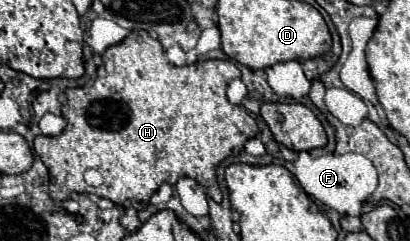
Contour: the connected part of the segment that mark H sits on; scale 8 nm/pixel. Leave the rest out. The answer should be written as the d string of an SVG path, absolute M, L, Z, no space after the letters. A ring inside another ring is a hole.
M131 31L131 35L121 43L109 47L103 55L103 65L91 87L67 89L67 115L63 107L63 117L67 121L65 131L59 137L35 137L35 153L41 157L49 169L49 195L55 201L67 199L71 193L95 193L97 197L111 199L115 205L131 207L141 211L149 205L151 195L163 185L175 185L179 177L191 177L201 183L213 201L221 201L221 191L217 187L215 169L217 165L234 153L235 147L243 148L247 139L257 137L259 129L255 119L245 111L245 107L231 105L227 101L225 89L231 79L241 73L235 63L209 59L193 65L175 67L165 59L163 47L149 33ZM97 170L96 186L87 185L83 173Z

